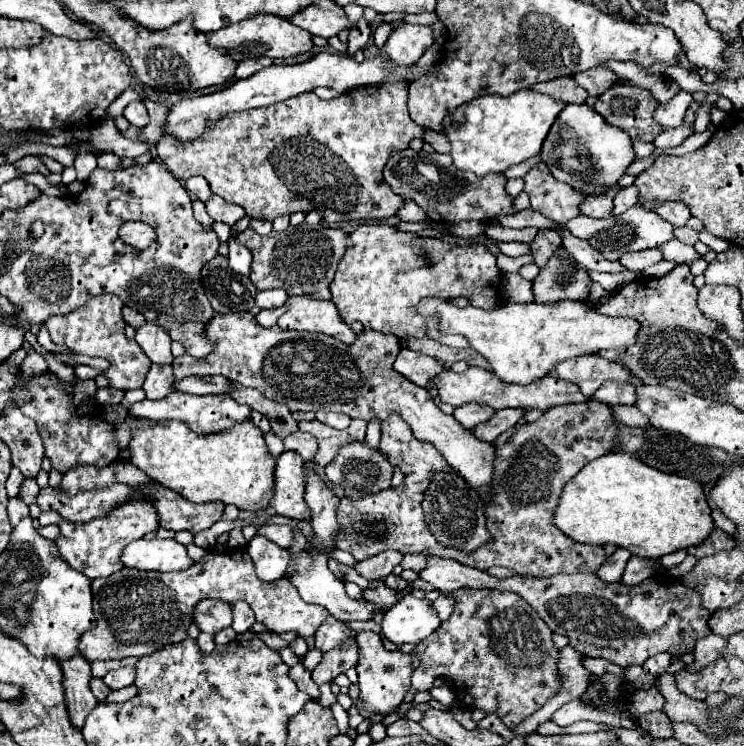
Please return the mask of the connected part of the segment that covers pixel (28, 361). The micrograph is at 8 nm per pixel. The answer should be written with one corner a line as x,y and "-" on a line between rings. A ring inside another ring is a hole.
33,351
27,353
27,357
25,357
23,365
21,365
21,379
24,381
29,377
41,375
45,371
47,371
45,359
39,353
33,353

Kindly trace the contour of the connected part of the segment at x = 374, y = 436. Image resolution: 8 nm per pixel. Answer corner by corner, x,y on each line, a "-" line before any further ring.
371,419
371,423
367,425
367,443
369,443
369,447
379,447
379,439
381,439
381,431
379,431
381,427
379,427
379,423
375,421
375,419

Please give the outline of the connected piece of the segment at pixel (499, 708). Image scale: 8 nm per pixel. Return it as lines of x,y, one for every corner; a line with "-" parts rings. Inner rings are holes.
459,589
453,591
457,605
453,615
443,621
443,625
429,635
425,641
415,645
419,667
413,673
411,691
404,697
404,702
411,703
417,691
431,691
437,677
447,677
457,687
457,697
461,705
471,705
467,709
483,709
487,713
499,713
509,729
515,729
525,717
533,715
545,705
547,699
559,693
561,683
557,679
557,661
559,649
553,645
553,631
537,617
537,611
523,601
517,593
495,591
495,589

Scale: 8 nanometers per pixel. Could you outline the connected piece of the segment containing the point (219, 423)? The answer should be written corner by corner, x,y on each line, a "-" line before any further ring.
173,391
169,393
169,397
161,399
161,401
141,401
135,403
129,409
131,415
135,417
145,417
145,419
155,419
155,421
167,421
167,419
175,419
175,421
185,421
189,425
189,429
197,435
209,435
209,433
219,433
223,429
233,427
235,423
241,423
249,417
251,409
247,405
239,405
237,401
229,399
229,397
213,397
213,395
205,395
205,397
197,397
197,395
189,395
189,393
181,393
181,391

